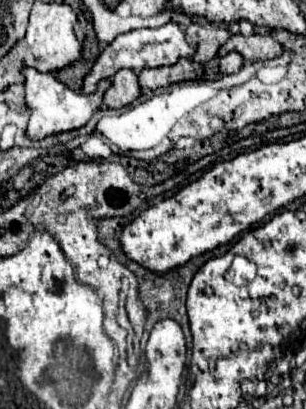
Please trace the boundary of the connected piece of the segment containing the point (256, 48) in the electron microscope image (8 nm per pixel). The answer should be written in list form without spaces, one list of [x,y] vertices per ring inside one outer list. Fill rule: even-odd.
[[[232,35],[220,49],[218,55],[226,55],[230,51],[238,51],[246,61],[264,61],[264,59],[274,59],[278,55],[282,55],[282,45],[272,39],[270,35]]]

